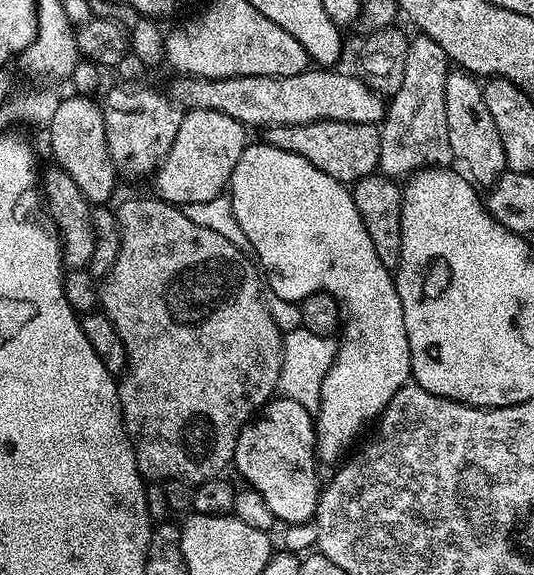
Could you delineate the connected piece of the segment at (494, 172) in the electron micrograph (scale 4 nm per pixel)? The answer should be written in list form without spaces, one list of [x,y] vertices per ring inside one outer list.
[[[449,72],[446,79],[446,131],[450,131],[453,158],[465,165],[467,176],[477,186],[492,186],[508,169],[506,151],[502,151],[502,135],[494,123],[494,115],[490,115],[490,107],[486,107],[481,82],[473,74]]]

